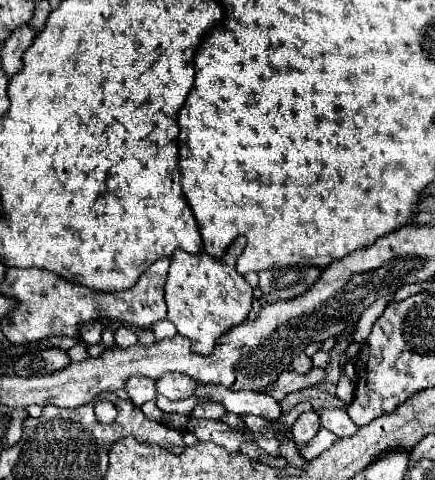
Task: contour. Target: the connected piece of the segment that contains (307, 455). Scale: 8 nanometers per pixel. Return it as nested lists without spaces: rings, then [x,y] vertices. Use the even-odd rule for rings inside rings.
[[[320,428],[320,430],[318,430],[318,434],[310,440],[310,444],[300,452],[302,460],[304,460],[304,462],[314,460],[320,452],[324,452],[326,448],[330,448],[336,440],[338,440],[338,436],[336,436],[336,434],[332,434],[332,432],[328,432],[328,430]]]

